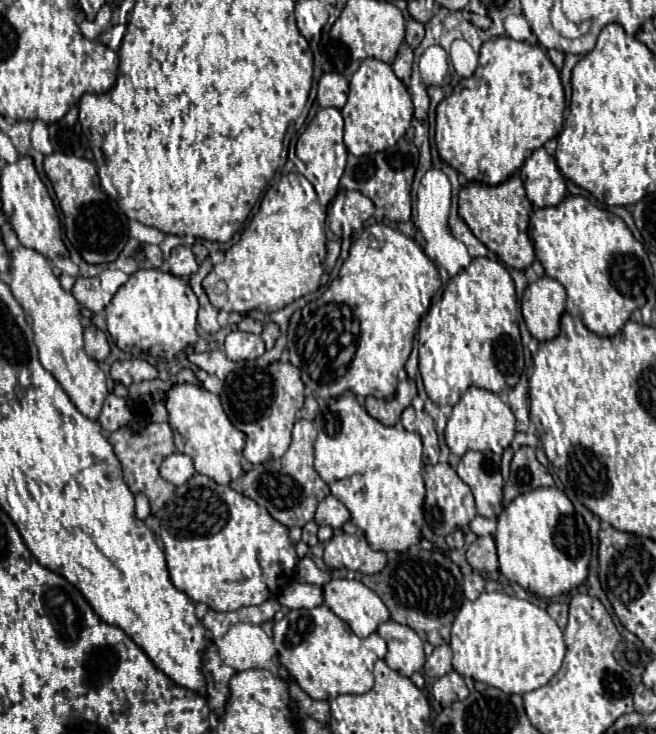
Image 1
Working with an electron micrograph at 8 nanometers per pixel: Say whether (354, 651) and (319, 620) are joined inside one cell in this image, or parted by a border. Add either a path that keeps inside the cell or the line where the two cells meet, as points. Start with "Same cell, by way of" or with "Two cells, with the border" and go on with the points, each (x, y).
Same cell, by way of (329, 617)

